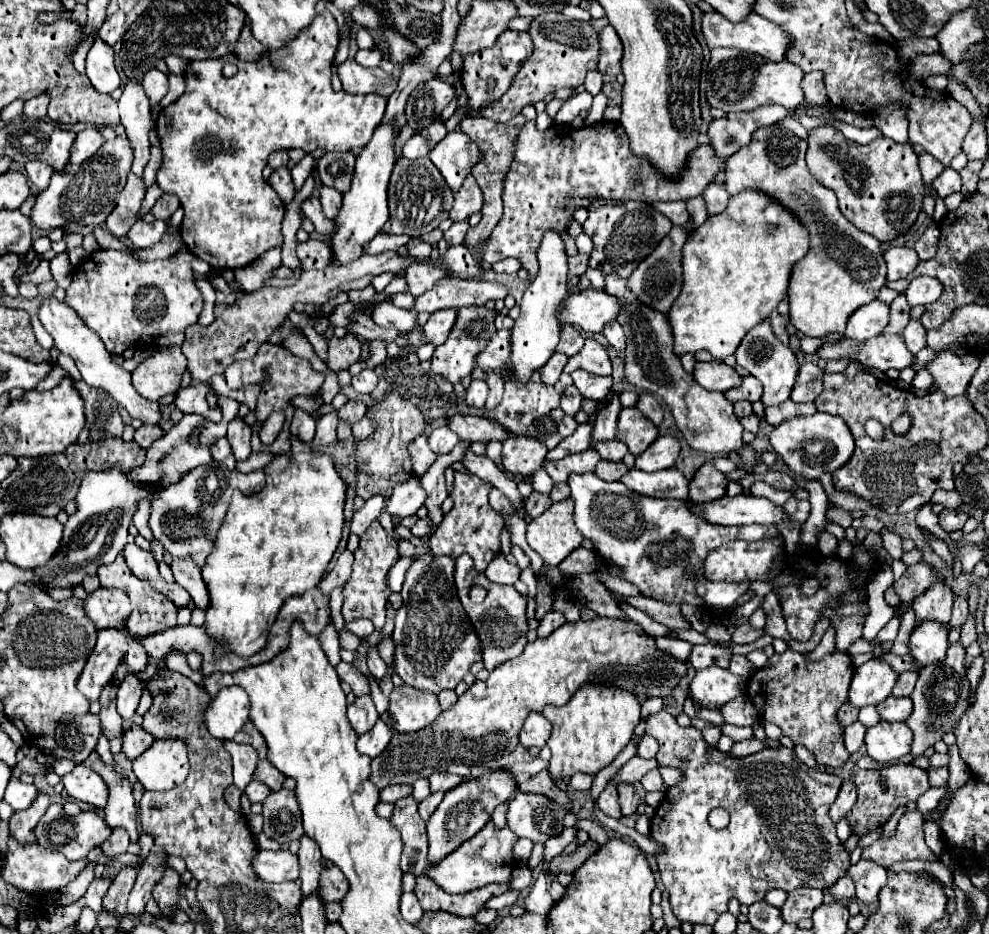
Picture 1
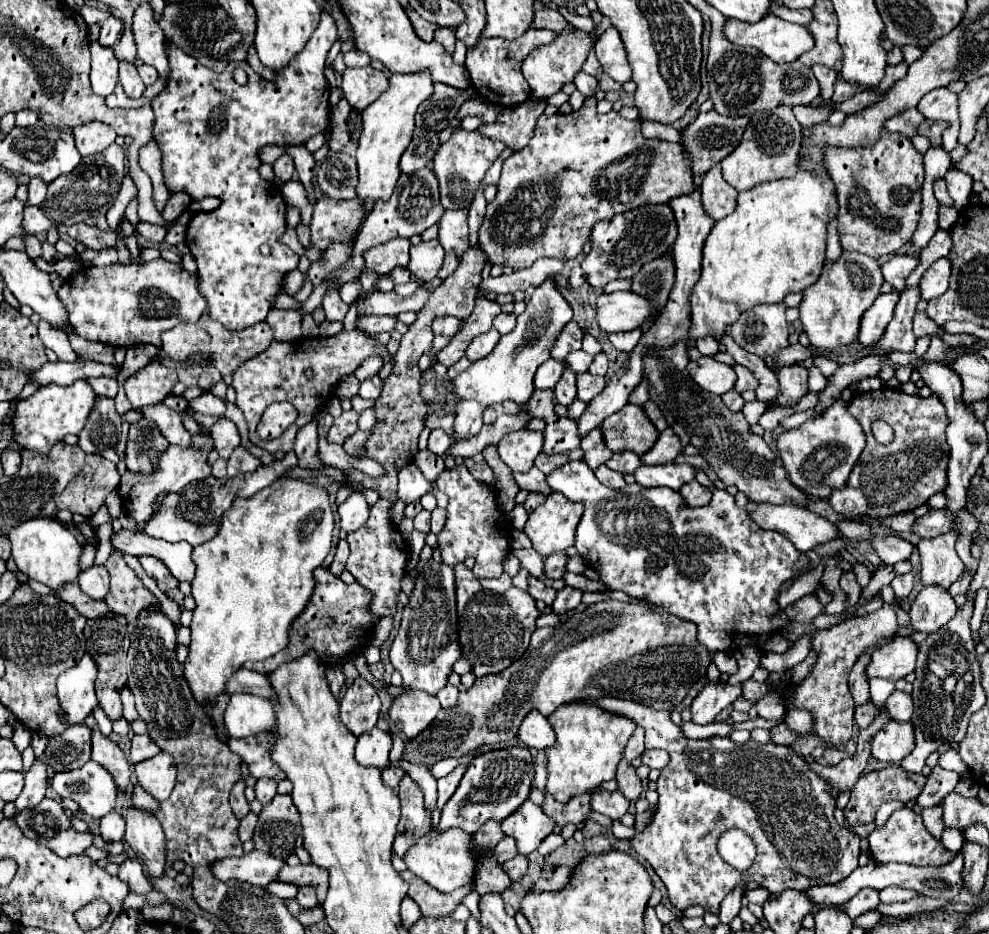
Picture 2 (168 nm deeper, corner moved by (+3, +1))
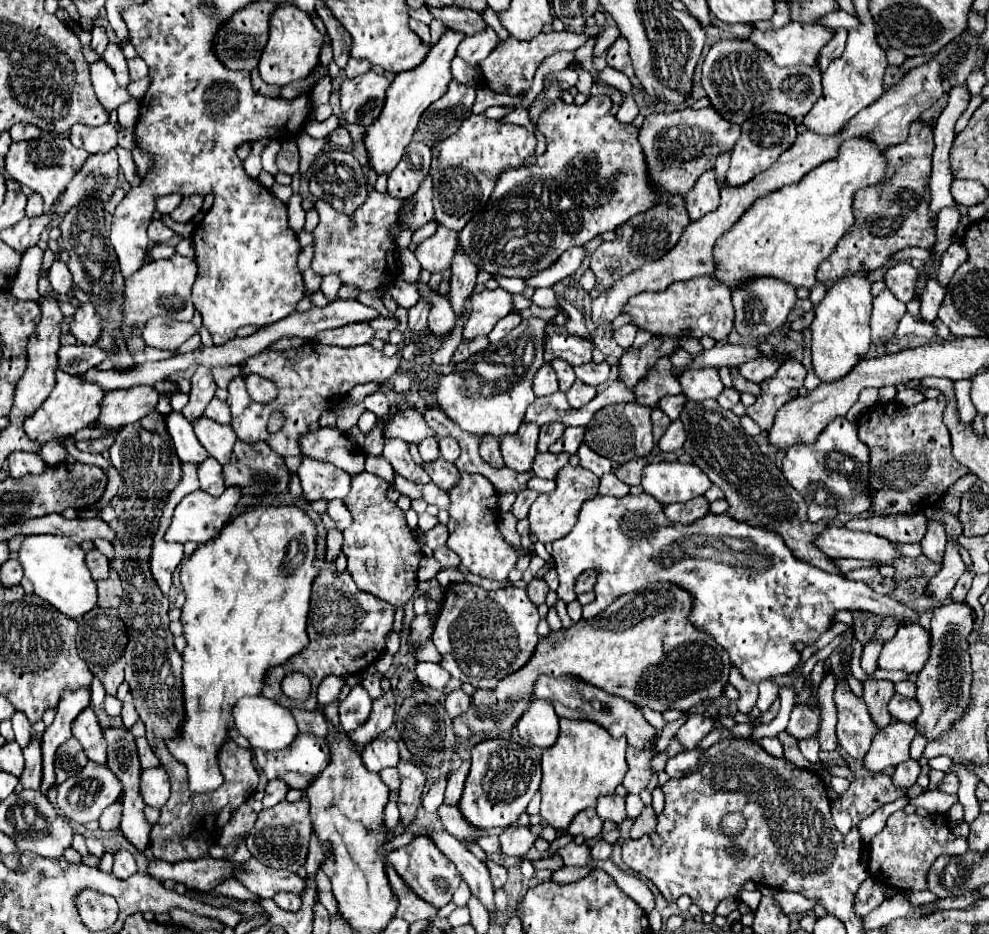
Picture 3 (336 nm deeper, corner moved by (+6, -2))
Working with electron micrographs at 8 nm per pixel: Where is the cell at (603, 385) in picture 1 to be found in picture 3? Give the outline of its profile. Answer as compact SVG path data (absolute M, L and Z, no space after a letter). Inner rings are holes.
M575 381L573 387L565 395L567 395L567 401L573 409L581 409L583 405L587 405L595 397L595 393L597 393L597 389L593 389L591 385L581 385L581 381Z

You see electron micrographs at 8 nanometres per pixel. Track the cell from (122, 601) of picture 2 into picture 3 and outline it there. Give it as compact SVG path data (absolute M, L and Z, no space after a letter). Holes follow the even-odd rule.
M109 573L109 577L105 581L101 581L99 585L99 607L119 607L121 597L123 597L123 589L121 589L121 579L117 577L117 573Z

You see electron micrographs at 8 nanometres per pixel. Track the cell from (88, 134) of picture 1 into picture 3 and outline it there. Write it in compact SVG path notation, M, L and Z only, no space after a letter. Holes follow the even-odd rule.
M105 123L101 127L75 125L71 129L69 139L75 147L81 147L91 155L93 153L107 153L109 149L117 147L117 129L111 123Z

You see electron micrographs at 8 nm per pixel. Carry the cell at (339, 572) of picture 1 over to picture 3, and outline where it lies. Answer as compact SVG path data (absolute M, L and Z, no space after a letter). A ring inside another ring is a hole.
M329 529L327 531L327 549L325 549L325 559L327 561L335 561L337 555L341 553L341 545L343 545L343 535L337 529Z

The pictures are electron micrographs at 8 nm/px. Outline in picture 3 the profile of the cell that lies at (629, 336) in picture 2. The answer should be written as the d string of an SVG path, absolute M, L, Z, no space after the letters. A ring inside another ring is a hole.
M625 325L625 327L621 327L621 329L615 329L615 331L613 331L613 339L615 339L623 349L627 349L627 347L631 347L631 345L633 345L635 333L637 333L635 325Z

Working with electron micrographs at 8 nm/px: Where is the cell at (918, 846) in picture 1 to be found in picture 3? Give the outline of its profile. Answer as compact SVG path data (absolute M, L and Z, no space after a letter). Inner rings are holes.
M895 811L883 831L879 831L871 843L871 863L869 875L881 881L885 887L895 887L901 891L925 891L927 873L939 855L961 855L969 849L965 837L951 831L947 815L931 815L931 819L919 817L917 813L907 815L905 811Z

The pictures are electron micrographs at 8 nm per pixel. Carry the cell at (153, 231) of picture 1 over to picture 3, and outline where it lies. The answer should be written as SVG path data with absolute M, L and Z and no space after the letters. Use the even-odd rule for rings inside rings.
M155 219L149 225L149 239L151 239L151 243L167 243L171 237L173 237L173 231L161 219Z

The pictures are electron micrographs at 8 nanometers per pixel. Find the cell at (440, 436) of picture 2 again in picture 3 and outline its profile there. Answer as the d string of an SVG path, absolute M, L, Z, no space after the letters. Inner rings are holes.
M427 437L425 441L419 443L419 453L421 453L421 459L423 463L431 463L431 461L437 461L439 459L439 443L435 437Z

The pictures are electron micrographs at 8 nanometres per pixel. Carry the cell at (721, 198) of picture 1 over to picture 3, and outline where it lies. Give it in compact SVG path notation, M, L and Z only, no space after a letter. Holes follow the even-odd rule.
M725 151L725 153L721 153L721 155L717 157L715 169L717 169L717 177L719 177L719 181L721 181L721 187L725 187L725 173L727 173L727 169L729 169L729 159L731 159L731 151Z

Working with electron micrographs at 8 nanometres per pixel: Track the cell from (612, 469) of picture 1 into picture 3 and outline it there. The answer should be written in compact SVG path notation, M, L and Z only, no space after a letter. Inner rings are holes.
M605 475L601 477L599 485L599 495L613 495L613 497L625 497L629 495L629 485L619 481L615 475Z

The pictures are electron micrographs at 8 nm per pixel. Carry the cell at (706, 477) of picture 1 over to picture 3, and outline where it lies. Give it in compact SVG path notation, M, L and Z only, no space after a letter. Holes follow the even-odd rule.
M695 497L693 501L685 501L685 503L673 503L665 507L665 517L673 523L681 523L681 525L691 525L695 523L699 517L705 517L705 513L709 511L709 503L705 497Z

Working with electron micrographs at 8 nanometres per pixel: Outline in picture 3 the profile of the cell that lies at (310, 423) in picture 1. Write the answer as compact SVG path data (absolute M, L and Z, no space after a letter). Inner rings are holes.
M303 457L303 463L297 471L303 493L307 501L317 501L317 499L343 499L345 493L349 493L351 477L323 461L313 461L309 457Z

